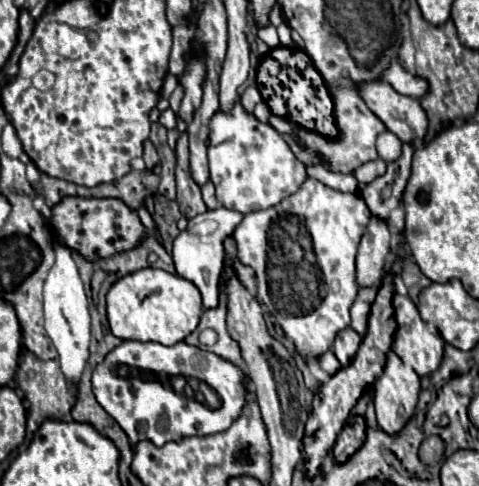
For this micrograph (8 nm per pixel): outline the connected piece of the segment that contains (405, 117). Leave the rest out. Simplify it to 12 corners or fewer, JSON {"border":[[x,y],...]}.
{"border":[[378,80],[360,86],[366,106],[402,142],[424,144],[416,98]]}

